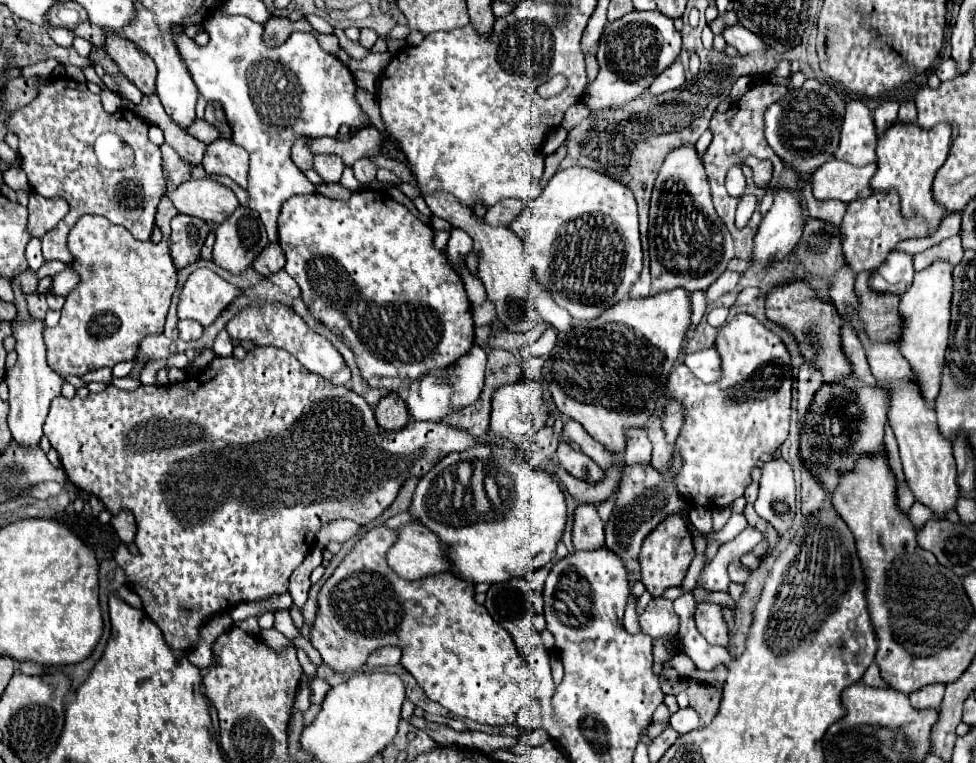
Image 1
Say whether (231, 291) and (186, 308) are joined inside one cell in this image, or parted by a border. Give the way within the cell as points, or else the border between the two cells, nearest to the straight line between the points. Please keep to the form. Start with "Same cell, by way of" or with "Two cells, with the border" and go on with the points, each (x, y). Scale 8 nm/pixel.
Same cell, by way of (215, 292), (191, 307)

